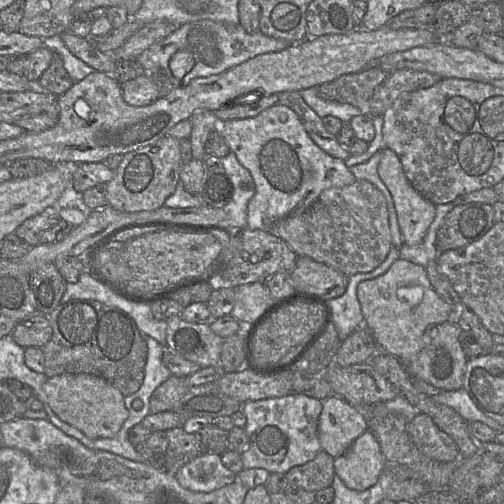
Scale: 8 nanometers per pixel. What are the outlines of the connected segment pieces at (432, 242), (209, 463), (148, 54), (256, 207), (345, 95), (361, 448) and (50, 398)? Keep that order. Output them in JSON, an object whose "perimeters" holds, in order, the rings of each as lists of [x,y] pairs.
{"perimeters":[[[[449,202],[436,205],[436,213],[433,222],[429,226],[423,241],[417,246],[403,244],[399,248],[400,259],[408,260],[414,264],[426,267],[431,261],[437,261],[438,250],[436,248],[436,238],[438,231],[447,214],[456,207],[455,203]]],[[[205,452],[181,467],[175,477],[185,489],[209,493],[232,484],[236,476],[223,464],[221,455]]],[[[199,20],[182,25],[169,36],[154,43],[144,50],[136,60],[146,71],[162,69],[171,83],[176,87],[178,80],[173,76],[169,62],[172,55],[180,51],[188,51],[193,55],[193,68],[180,80],[183,85],[192,79],[207,77],[229,70],[257,55],[278,52],[292,45],[290,42],[264,35],[260,31],[249,33],[240,24],[230,24],[213,20]]],[[[274,104],[255,117],[219,121],[216,131],[222,135],[239,163],[250,172],[255,184],[255,193],[247,206],[247,229],[269,231],[283,218],[304,212],[324,190],[348,186],[356,181],[344,161],[323,151],[310,138],[298,115],[282,104]]],[[[367,67],[312,88],[316,88],[318,96],[324,100],[350,104],[360,109],[363,115],[370,116],[373,93],[388,75],[389,72],[379,67]]],[[[368,429],[359,436],[352,445],[339,457],[334,458],[335,474],[350,489],[364,491],[377,483],[386,465],[380,444]]],[[[60,374],[43,385],[47,404],[65,423],[74,426],[90,439],[112,438],[129,416],[124,396],[105,379],[92,374]]]]}

